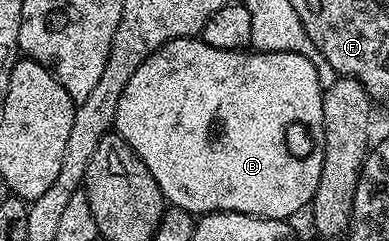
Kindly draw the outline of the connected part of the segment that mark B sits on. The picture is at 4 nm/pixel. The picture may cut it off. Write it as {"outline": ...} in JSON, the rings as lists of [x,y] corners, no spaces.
{"outline":[[[180,37],[158,47],[131,75],[123,95],[119,95],[119,111],[115,132],[133,148],[135,155],[143,159],[147,171],[155,175],[161,193],[169,205],[177,205],[194,215],[207,213],[242,213],[267,219],[293,219],[301,208],[308,206],[319,187],[319,175],[323,171],[325,132],[323,131],[323,99],[325,94],[319,83],[319,75],[311,63],[298,53],[258,53],[239,49],[211,47],[197,37]]]}

